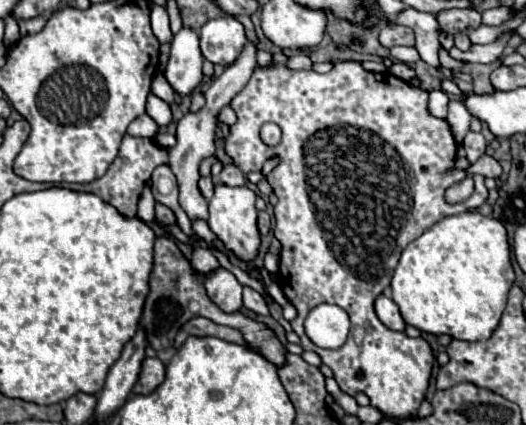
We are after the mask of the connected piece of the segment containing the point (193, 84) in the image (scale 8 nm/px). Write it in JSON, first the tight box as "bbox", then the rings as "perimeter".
{"bbox":[164,27,202,95],"perimeter":[[[182,27],[172,39],[170,59],[164,69],[164,77],[178,95],[190,95],[202,83],[202,53],[196,31]]]}

